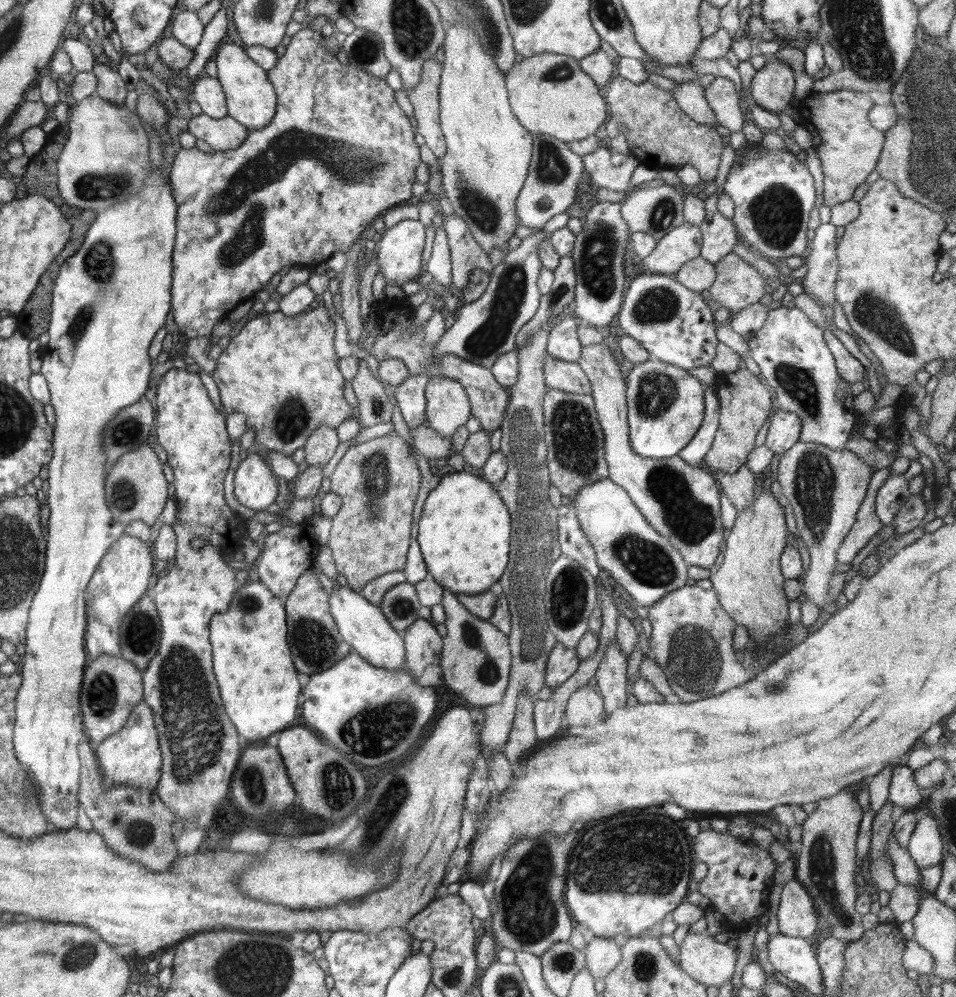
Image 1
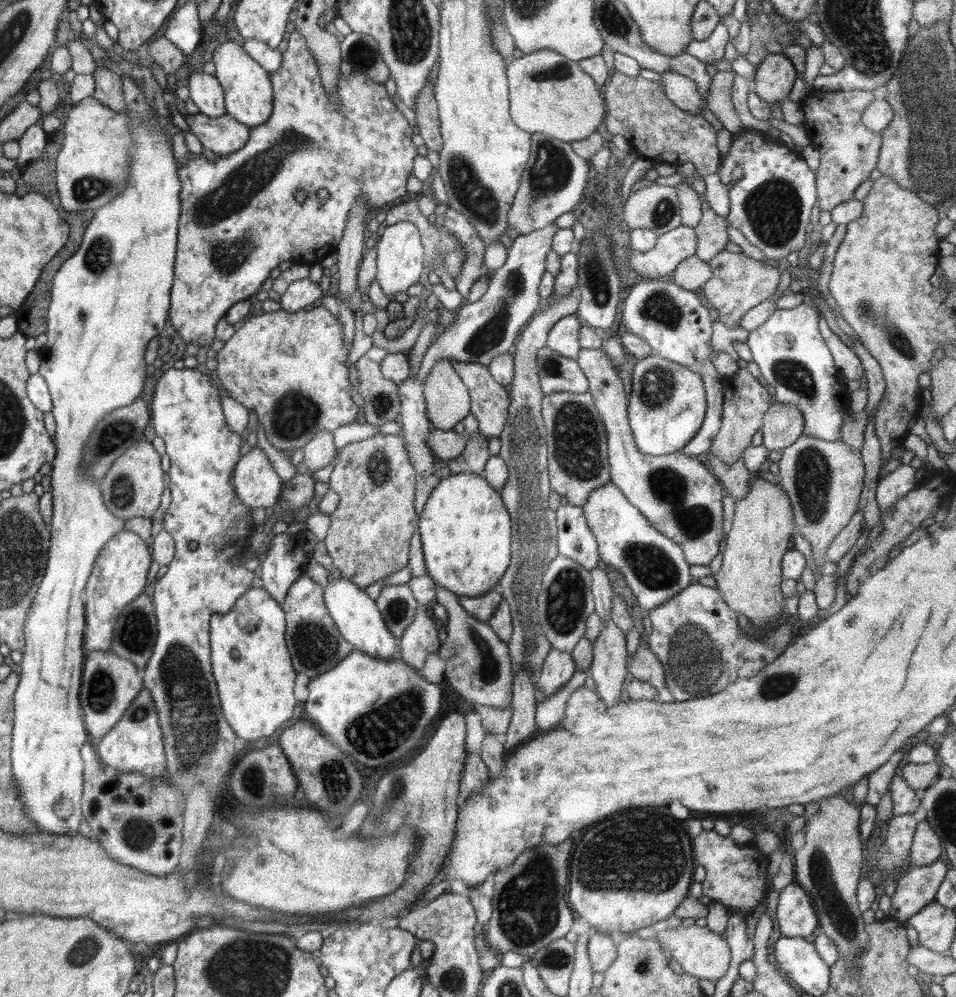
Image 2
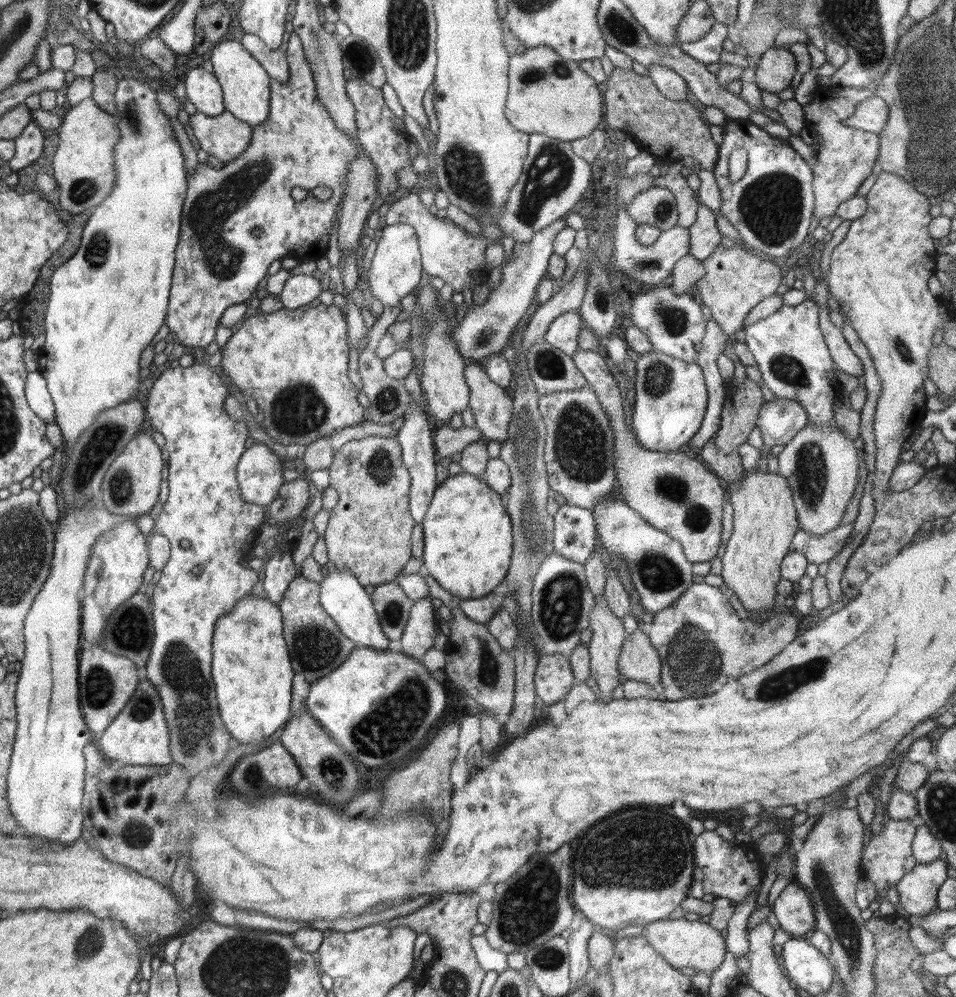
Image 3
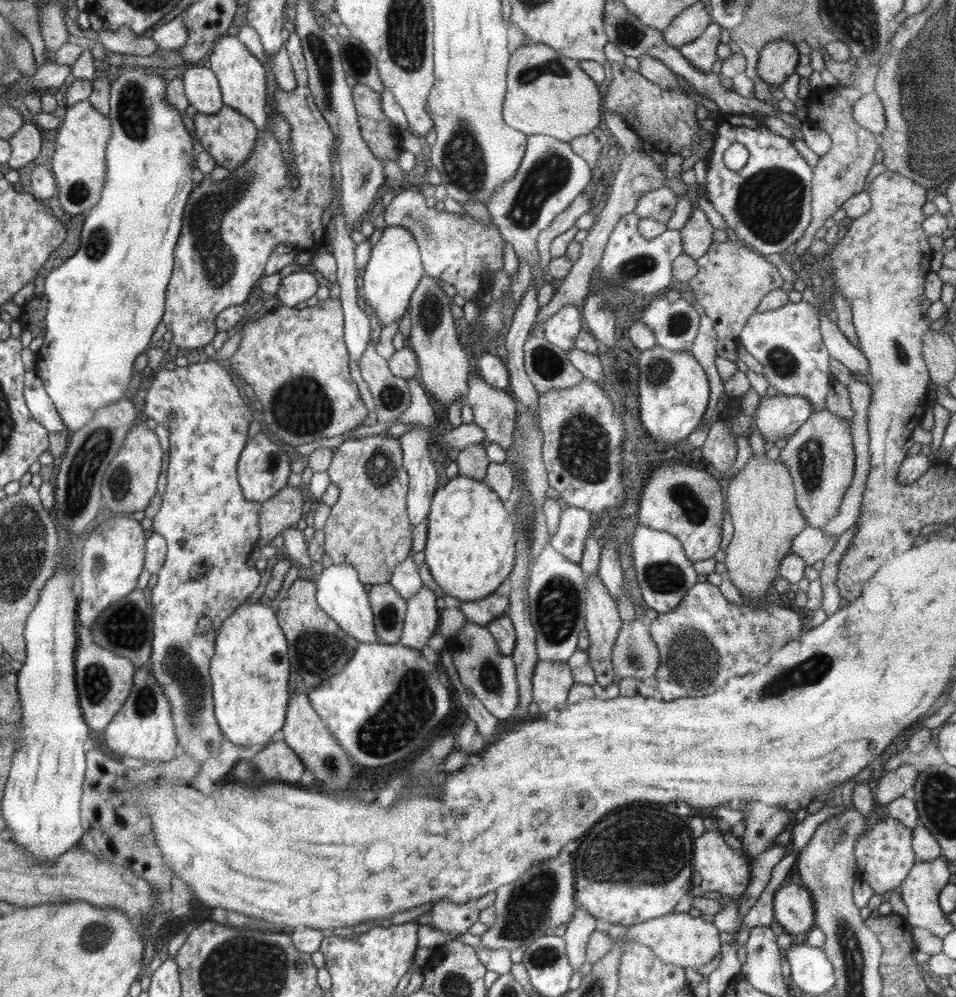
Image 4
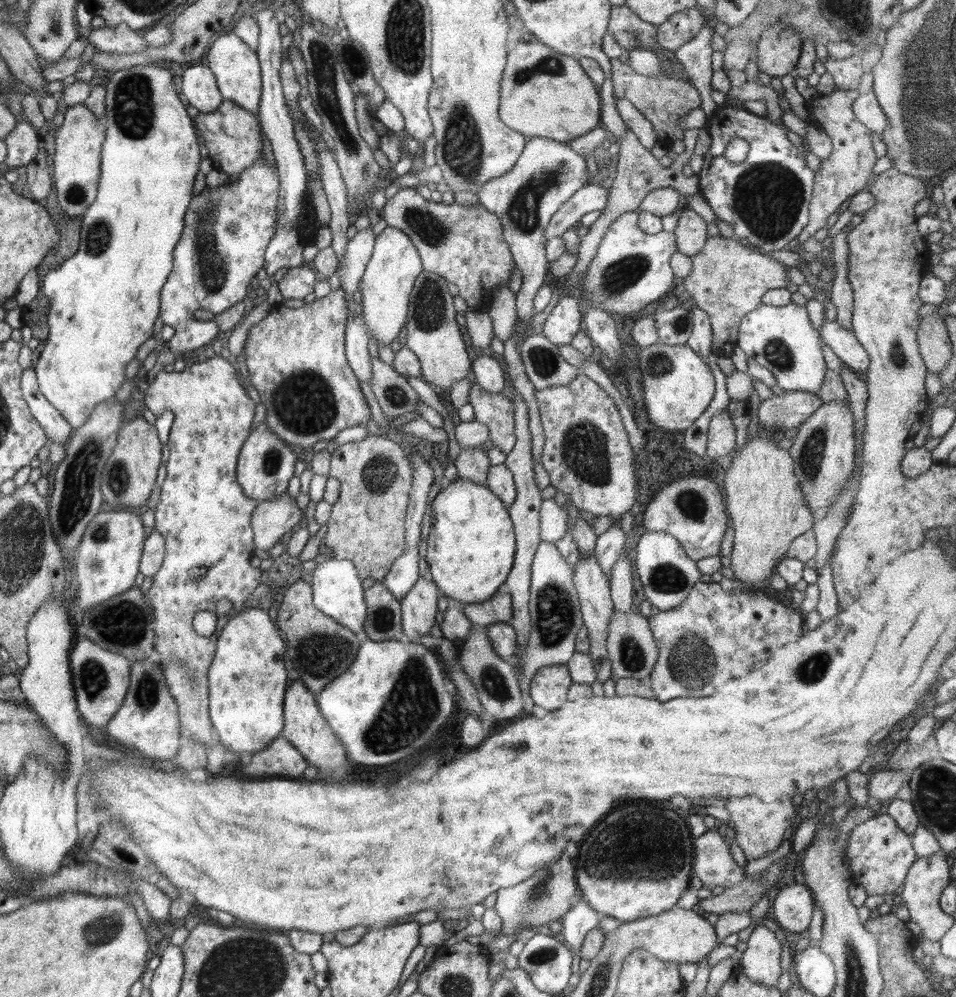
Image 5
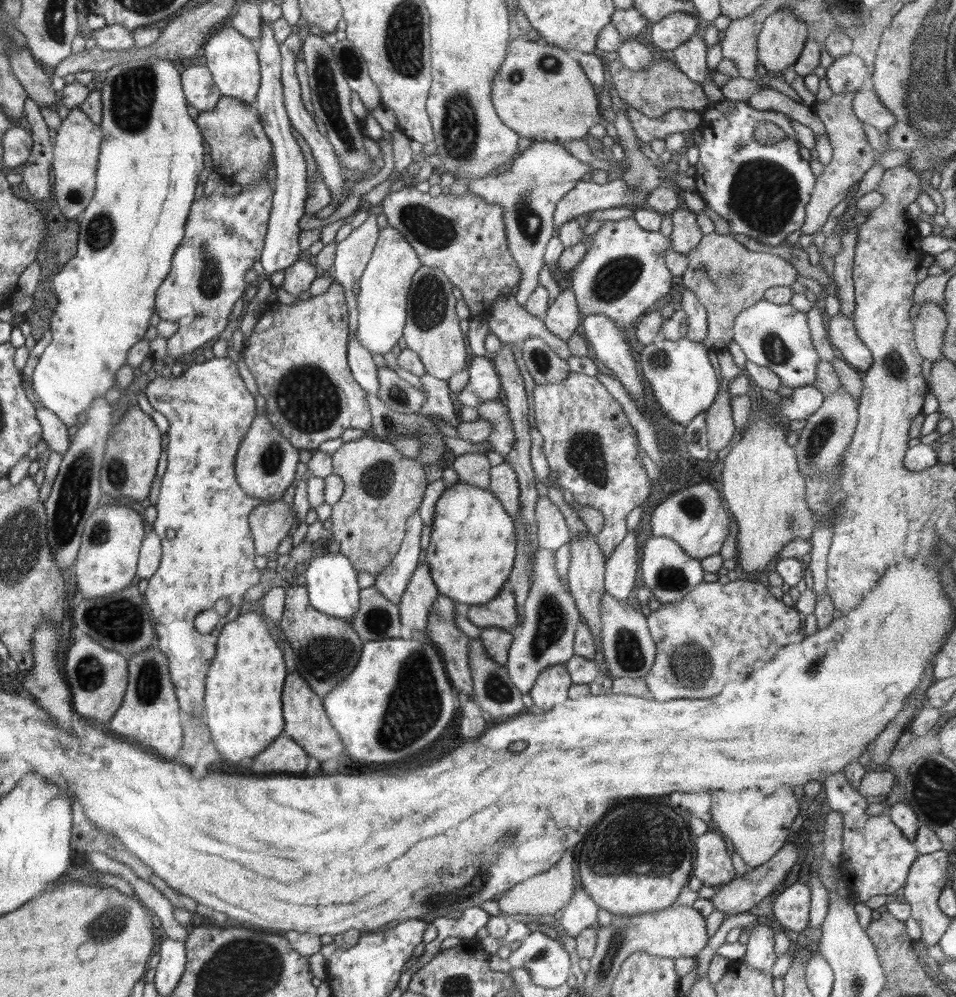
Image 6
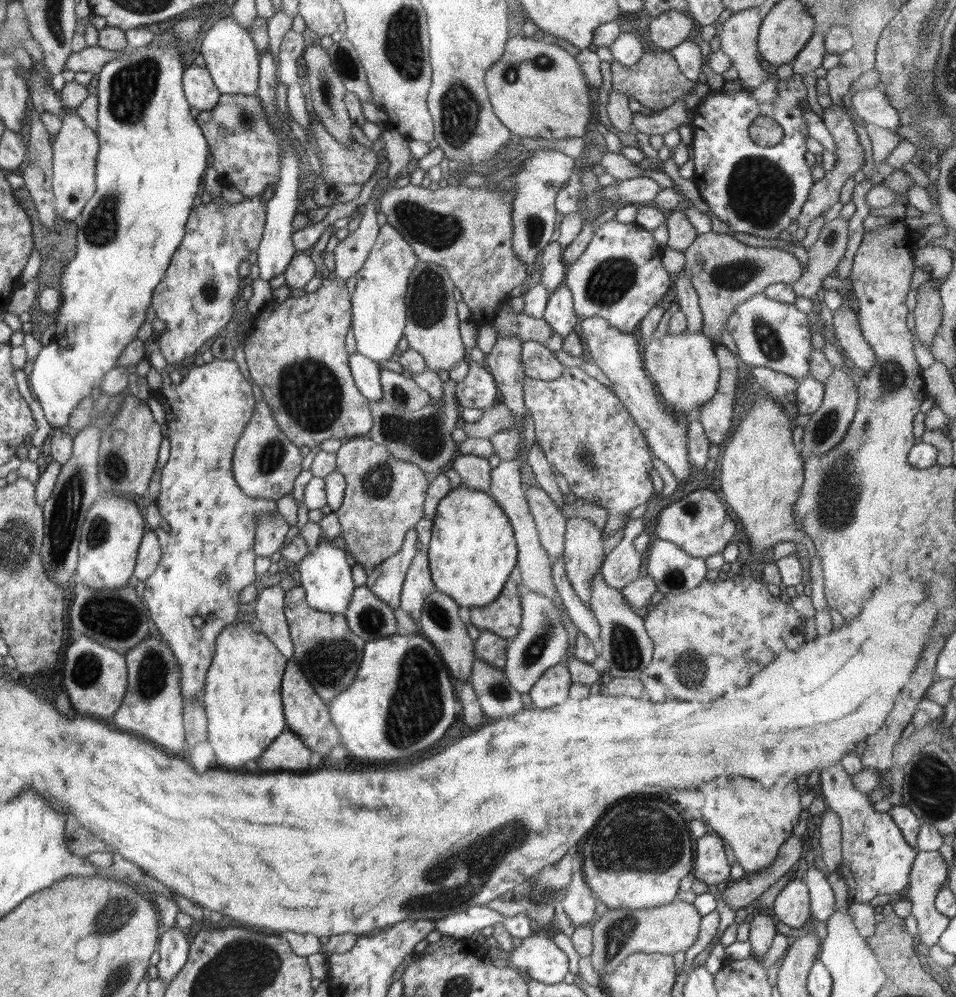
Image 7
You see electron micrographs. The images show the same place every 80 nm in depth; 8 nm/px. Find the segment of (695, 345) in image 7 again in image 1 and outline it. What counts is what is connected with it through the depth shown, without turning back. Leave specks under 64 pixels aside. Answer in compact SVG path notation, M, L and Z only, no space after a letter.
M648 359L635 364L627 384L627 421L632 450L644 458L670 458L692 441L704 418L705 391L693 375L678 366Z

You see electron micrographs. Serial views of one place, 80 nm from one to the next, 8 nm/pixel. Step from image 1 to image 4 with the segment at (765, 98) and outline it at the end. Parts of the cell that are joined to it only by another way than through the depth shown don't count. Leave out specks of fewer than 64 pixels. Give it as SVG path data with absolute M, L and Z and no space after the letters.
M786 38L776 39L766 43L759 51L757 74L766 84L780 87L794 74L798 61L799 52L795 43Z

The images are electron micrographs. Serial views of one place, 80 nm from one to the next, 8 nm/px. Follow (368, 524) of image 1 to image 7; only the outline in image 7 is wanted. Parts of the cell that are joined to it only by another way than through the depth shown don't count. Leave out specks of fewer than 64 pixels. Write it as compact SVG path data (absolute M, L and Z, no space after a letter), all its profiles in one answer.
M354 437L345 440L335 455L336 470L344 475L346 483L342 504L335 512L340 521L341 536L355 562L366 572L372 571L402 548L406 533L423 517L429 481L416 464L394 458L386 445L372 439Z

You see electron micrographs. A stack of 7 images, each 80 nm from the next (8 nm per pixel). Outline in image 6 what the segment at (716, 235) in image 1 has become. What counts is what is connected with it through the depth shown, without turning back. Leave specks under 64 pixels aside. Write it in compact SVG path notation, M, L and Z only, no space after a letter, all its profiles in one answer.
M681 206L672 212L671 220L672 235L669 238L671 249L687 255L699 245L703 236L698 224L696 224L696 216L685 206Z

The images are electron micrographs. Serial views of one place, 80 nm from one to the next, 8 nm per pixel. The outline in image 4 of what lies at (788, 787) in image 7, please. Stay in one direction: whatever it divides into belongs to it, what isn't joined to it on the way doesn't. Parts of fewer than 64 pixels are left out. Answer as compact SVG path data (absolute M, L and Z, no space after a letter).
M748 802L744 816L746 830L740 840L750 859L775 846L775 838L790 822L790 811L784 806L766 806L762 802Z

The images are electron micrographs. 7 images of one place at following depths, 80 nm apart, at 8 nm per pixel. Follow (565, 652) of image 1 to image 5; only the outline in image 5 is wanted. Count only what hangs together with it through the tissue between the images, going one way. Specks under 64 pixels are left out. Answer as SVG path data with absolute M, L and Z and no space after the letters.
M564 664L544 666L534 673L528 694L534 705L552 711L565 705L572 683Z

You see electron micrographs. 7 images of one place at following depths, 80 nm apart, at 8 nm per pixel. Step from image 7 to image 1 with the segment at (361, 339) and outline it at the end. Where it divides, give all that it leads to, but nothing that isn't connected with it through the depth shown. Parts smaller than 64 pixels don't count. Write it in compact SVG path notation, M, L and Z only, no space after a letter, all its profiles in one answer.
M402 220L388 228L382 237L377 237L375 253L386 284L401 288L408 281L417 281L424 270L422 263L424 239L425 227L419 220Z

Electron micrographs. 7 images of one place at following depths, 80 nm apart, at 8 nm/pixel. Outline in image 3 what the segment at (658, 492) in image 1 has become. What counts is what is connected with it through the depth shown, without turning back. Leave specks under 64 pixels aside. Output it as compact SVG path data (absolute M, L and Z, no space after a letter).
M578 348L572 356L578 370L598 397L616 433L613 446L615 490L624 497L650 526L668 533L680 542L691 562L711 561L722 543L724 491L720 479L701 460L678 451L649 451L636 443L624 421L620 389L606 366L605 357L597 351Z

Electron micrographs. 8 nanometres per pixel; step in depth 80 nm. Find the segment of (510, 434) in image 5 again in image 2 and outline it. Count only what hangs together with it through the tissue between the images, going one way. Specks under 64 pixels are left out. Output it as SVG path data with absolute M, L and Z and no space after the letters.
M460 361L451 363L468 387L471 396L470 413L479 422L478 432L488 439L500 437L511 403L504 386L493 379L487 366Z

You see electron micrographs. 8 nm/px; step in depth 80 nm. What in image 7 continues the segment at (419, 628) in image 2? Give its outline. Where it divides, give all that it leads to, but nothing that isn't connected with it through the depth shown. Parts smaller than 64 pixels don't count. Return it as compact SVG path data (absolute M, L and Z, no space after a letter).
M424 544L408 567L401 590L400 607L417 625L426 597L436 589L432 582L427 554L428 545Z

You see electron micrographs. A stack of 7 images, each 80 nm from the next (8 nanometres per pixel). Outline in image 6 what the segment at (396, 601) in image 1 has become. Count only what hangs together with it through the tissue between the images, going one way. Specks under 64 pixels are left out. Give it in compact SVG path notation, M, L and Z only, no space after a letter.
M374 586L362 589L359 601L360 608L350 624L363 641L401 638L399 605L385 599Z

